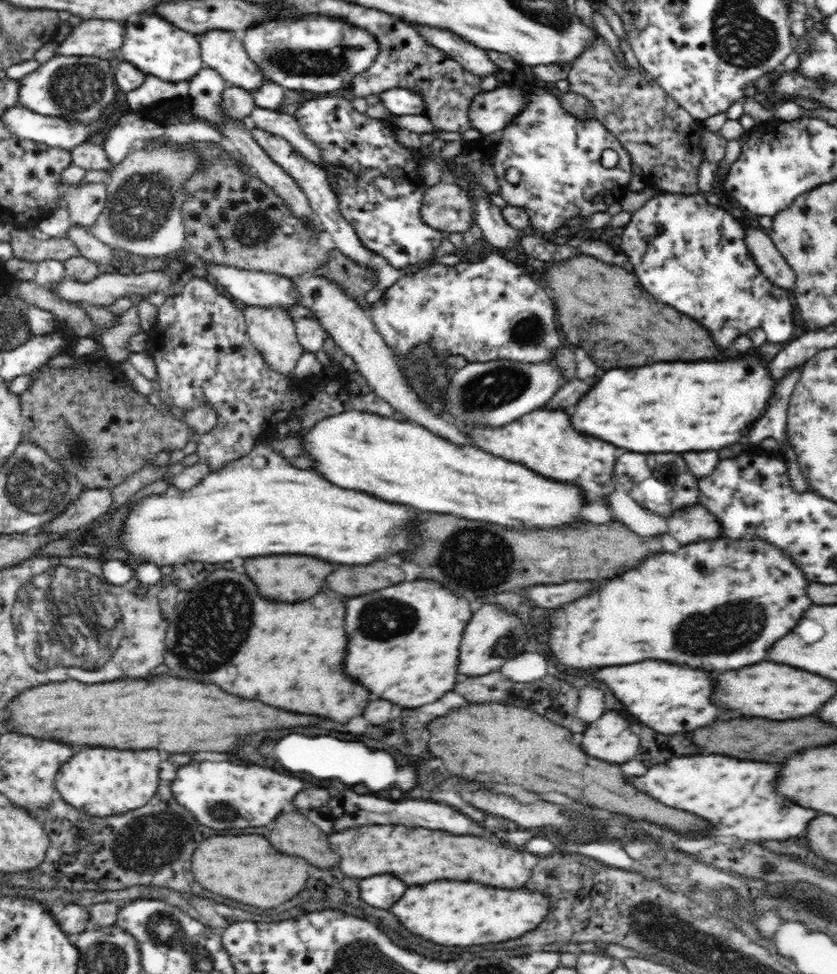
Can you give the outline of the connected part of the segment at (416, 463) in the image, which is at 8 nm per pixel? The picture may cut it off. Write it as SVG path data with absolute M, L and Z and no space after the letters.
M341 411L319 419L308 432L300 438L306 456L314 460L314 472L334 482L340 488L368 492L386 502L412 504L418 510L454 514L468 520L496 522L504 526L560 526L568 518L580 518L582 498L580 490L574 486L564 486L560 482L548 482L546 478L536 478L532 470L494 458L492 454L472 446L456 446L450 441L444 442L437 434L422 425L408 424L408 420L397 421L386 418L381 411Z

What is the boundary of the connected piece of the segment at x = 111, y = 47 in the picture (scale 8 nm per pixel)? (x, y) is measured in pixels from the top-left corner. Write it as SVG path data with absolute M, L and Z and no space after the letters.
M86 20L73 27L54 55L120 58L126 24L118 20Z

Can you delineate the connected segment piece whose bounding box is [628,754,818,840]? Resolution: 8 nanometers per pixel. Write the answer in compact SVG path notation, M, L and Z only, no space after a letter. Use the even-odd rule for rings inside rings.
M710 754L672 758L654 764L644 776L632 776L628 780L658 802L704 818L712 826L706 834L710 838L736 836L740 840L780 840L798 836L812 820L812 814L818 812L794 808L794 802L780 798L772 790L772 774L776 774L776 766L766 762L746 762ZM784 802L790 808L784 808Z

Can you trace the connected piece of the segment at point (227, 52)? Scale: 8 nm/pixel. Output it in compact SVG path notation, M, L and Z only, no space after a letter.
M208 30L198 37L203 66L218 71L228 86L254 91L268 81L260 67L248 57L241 32Z

